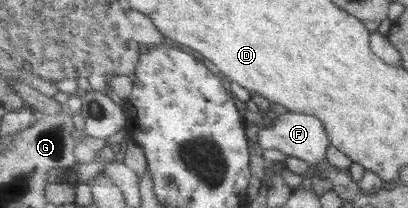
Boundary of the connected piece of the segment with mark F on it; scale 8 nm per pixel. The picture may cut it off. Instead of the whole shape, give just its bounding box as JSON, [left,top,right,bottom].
[259,111,332,165]

